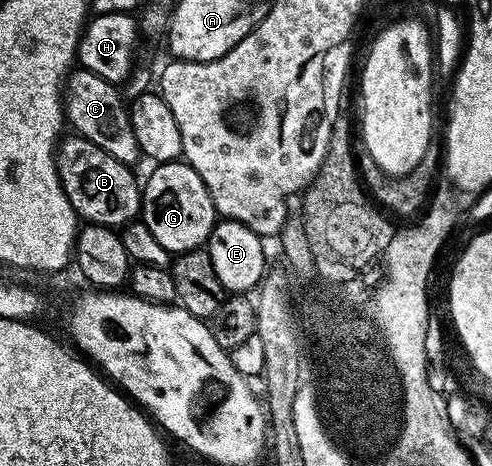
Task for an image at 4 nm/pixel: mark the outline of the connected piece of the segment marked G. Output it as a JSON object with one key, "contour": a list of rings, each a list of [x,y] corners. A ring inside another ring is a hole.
{"contour":[[[185,160],[163,162],[153,169],[146,182],[144,178],[141,187],[140,220],[171,255],[177,256],[205,247],[216,221],[216,211],[204,180],[200,180],[200,176]]]}

